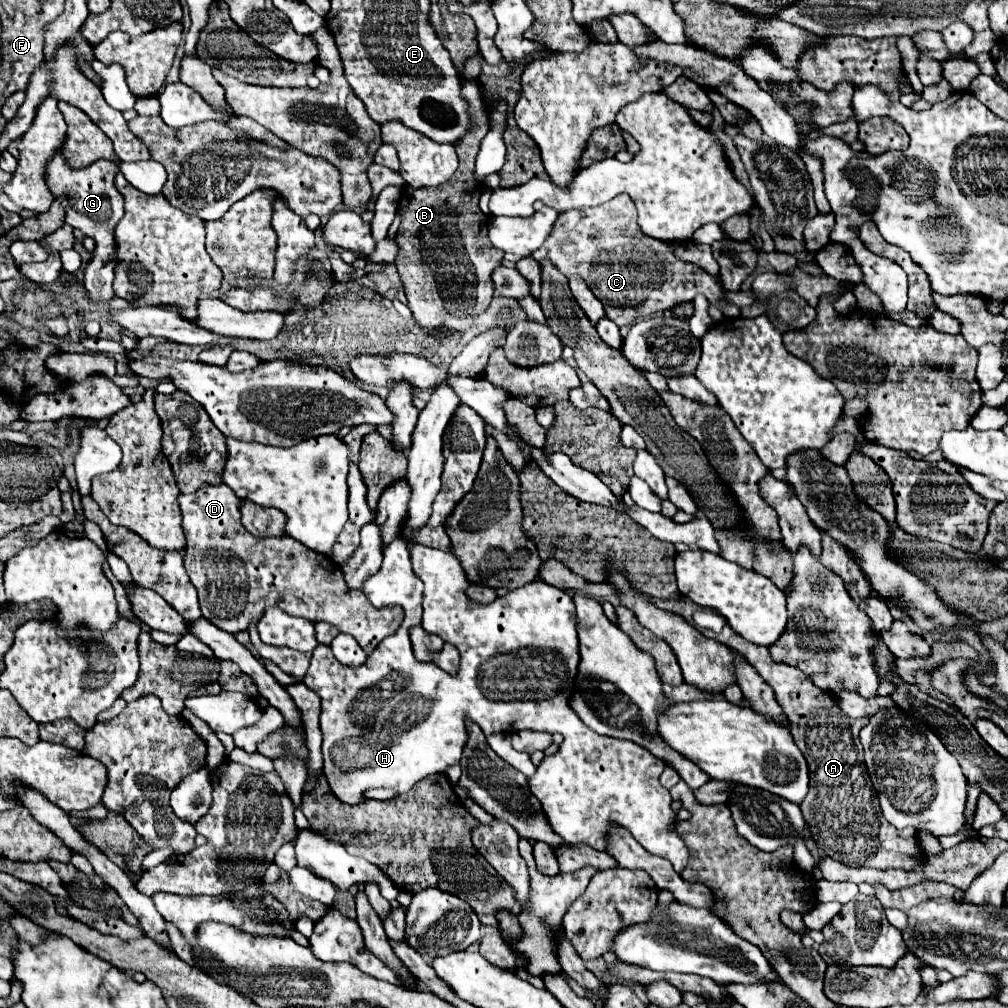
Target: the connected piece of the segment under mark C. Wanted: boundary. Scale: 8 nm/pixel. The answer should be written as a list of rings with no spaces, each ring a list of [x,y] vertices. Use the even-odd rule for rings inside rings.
[[[619,194],[603,206],[559,214],[553,232],[545,244],[537,248],[533,258],[537,262],[549,258],[567,278],[581,276],[603,302],[605,316],[621,328],[649,318],[655,312],[663,312],[673,304],[693,300],[697,294],[705,294],[711,304],[717,304],[721,292],[719,280],[693,264],[677,260],[673,252],[677,244],[679,242],[663,242],[645,236],[637,224],[633,200],[627,194]],[[659,266],[663,272],[661,280]]]

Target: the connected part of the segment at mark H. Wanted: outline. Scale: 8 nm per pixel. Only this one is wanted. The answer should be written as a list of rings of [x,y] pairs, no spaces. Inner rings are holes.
[[[413,544],[411,564],[413,572],[425,584],[423,626],[429,634],[441,636],[443,642],[455,644],[461,654],[457,676],[449,676],[447,672],[435,668],[437,674],[431,674],[431,678],[421,678],[421,684],[417,684],[415,678],[399,678],[399,674],[391,674],[391,668],[387,668],[387,664],[383,662],[385,642],[381,642],[367,656],[367,662],[363,666],[343,666],[341,662],[337,662],[331,650],[313,650],[317,646],[313,622],[289,616],[281,608],[265,608],[257,624],[257,632],[265,644],[287,646],[299,652],[313,652],[305,676],[305,686],[321,696],[321,732],[325,758],[323,774],[333,796],[337,796],[343,804],[361,804],[361,800],[391,800],[393,796],[401,796],[411,790],[423,778],[445,772],[449,766],[459,764],[465,746],[463,718],[471,718],[475,724],[479,724],[485,736],[521,730],[546,731],[551,734],[557,732],[565,738],[559,746],[559,752],[547,756],[537,772],[529,778],[529,790],[541,802],[551,830],[559,834],[567,844],[587,842],[595,850],[607,850],[607,834],[611,826],[623,826],[647,852],[667,858],[673,864],[674,870],[680,873],[689,862],[689,850],[677,834],[677,816],[671,810],[671,794],[659,784],[665,762],[629,740],[599,736],[597,732],[581,724],[581,718],[567,702],[579,664],[573,596],[559,588],[549,588],[549,584],[541,580],[533,580],[513,592],[507,592],[501,598],[495,598],[493,604],[483,606],[471,602],[465,596],[463,568],[459,560],[453,560],[453,556],[449,556],[449,552]],[[547,652],[557,652],[557,656],[561,656],[561,662],[551,660],[551,654]],[[509,688],[557,694],[547,698],[539,696],[539,700],[509,700]]]

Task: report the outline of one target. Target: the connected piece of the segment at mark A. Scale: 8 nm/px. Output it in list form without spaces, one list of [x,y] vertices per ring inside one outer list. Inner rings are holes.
[[[747,642],[747,652],[741,654],[773,688],[775,698],[783,706],[789,720],[793,740],[807,760],[811,782],[809,792],[799,806],[807,826],[811,828],[811,838],[817,842],[821,852],[847,866],[911,870],[921,864],[923,852],[917,838],[899,836],[899,830],[881,816],[877,792],[873,784],[869,784],[859,742],[859,730],[869,722],[869,718],[849,718],[829,692],[817,688],[801,670],[775,662],[767,648],[763,648],[761,656],[761,646],[757,646],[755,652],[755,646]]]

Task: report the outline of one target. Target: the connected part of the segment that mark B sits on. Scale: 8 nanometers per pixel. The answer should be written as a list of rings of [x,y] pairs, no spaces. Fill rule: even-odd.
[[[465,80],[461,88],[461,96],[469,100],[469,108],[473,108],[475,126],[469,128],[469,136],[461,136],[457,140],[455,152],[459,156],[459,168],[449,180],[449,184],[441,184],[435,188],[405,188],[397,214],[401,216],[397,244],[399,252],[395,258],[395,266],[399,268],[403,288],[409,300],[409,308],[415,320],[435,332],[441,322],[459,322],[459,318],[477,318],[487,310],[493,296],[491,272],[501,264],[501,250],[493,248],[487,238],[487,222],[477,208],[481,196],[481,184],[473,180],[473,164],[477,156],[477,148],[489,132],[489,120],[483,108],[479,84],[475,80]],[[463,188],[463,190],[461,190]],[[461,214],[477,214],[477,260],[461,260],[467,250],[473,250],[473,244],[467,246],[461,238],[459,216]]]

